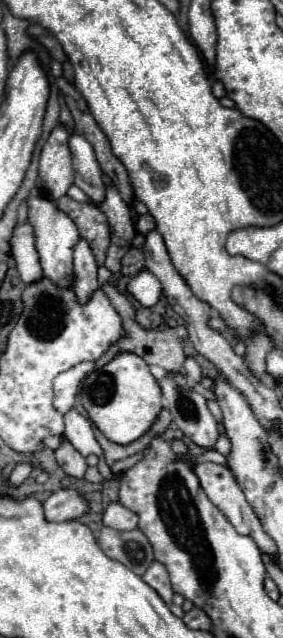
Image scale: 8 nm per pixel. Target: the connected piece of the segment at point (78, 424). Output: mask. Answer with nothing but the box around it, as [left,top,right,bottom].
[63,410,101,456]

